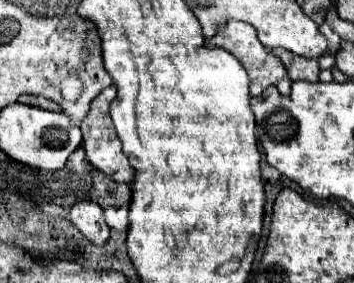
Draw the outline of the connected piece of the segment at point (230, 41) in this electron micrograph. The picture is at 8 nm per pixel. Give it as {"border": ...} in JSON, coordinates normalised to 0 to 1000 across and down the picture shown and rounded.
{"border":[[[641,74],[630,95],[619,95],[613,124],[585,138],[585,159],[596,166],[624,166],[636,180],[647,180],[653,194],[664,194],[675,208],[675,223],[692,237],[703,279],[709,279],[709,336],[715,343],[732,343],[754,307],[782,307],[794,336],[816,336],[816,314],[822,314],[822,279],[811,272],[811,244],[799,237],[799,223],[754,173],[732,152],[726,124],[720,124],[720,102],[686,74]]]}

